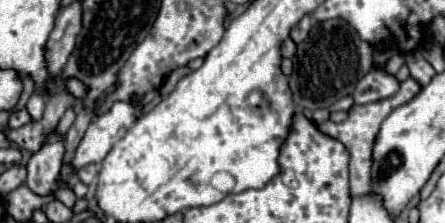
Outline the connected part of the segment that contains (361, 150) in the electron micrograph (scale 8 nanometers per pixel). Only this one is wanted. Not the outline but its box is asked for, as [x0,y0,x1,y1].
[317,77,421,197]

